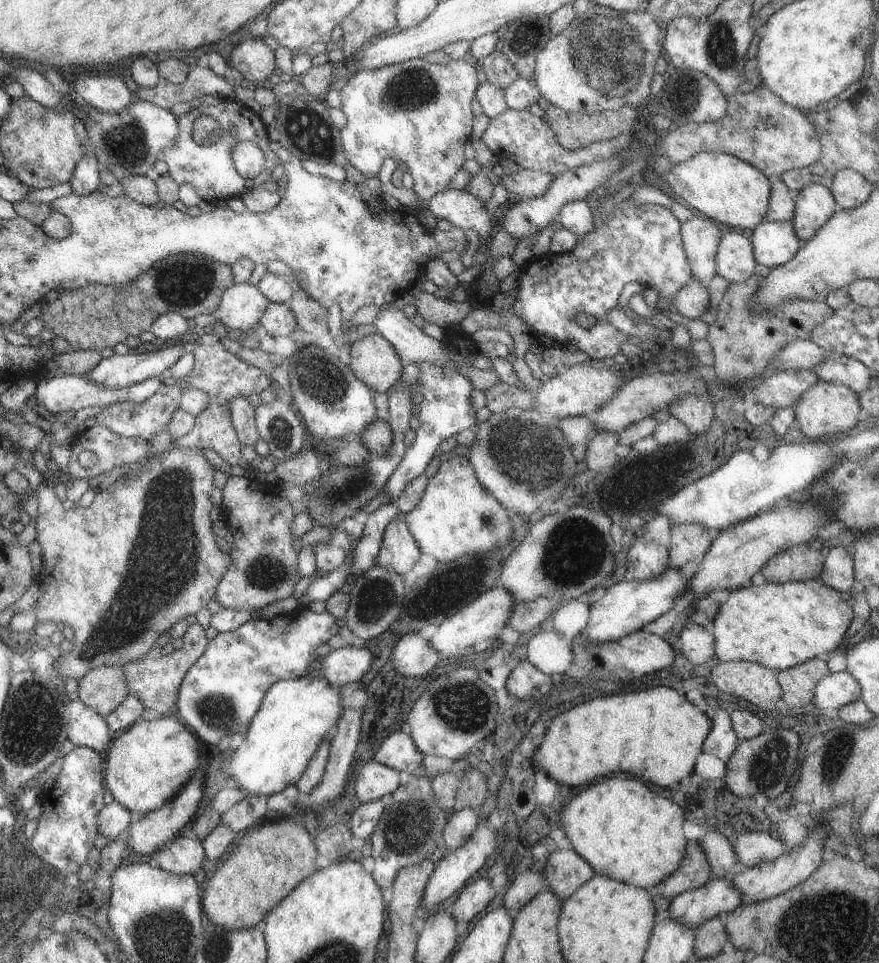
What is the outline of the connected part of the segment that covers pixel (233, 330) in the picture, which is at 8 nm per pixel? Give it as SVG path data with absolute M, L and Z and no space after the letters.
M233 283L221 296L214 312L230 335L244 335L257 328L257 321L270 302L256 286Z

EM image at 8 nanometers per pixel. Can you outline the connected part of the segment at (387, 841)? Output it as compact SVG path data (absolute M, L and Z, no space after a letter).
M415 774L408 782L399 785L391 793L393 802L389 807L384 808L381 818L379 818L373 832L367 838L371 842L370 856L373 857L374 862L374 869L370 875L380 890L387 888L393 882L397 871L404 866L418 863L421 859L435 858L435 854L442 850L441 836L447 820L444 818L442 810L435 804L430 782L430 776L424 774L420 777Z

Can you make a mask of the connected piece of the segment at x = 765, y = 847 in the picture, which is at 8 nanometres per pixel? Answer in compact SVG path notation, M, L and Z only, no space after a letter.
M743 832L730 840L740 868L754 867L764 861L775 860L788 850L768 832Z

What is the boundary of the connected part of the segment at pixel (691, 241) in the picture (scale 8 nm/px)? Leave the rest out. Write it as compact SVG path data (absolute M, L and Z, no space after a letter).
M707 217L688 218L680 223L680 239L691 271L691 278L705 286L716 274L714 254L721 230Z

